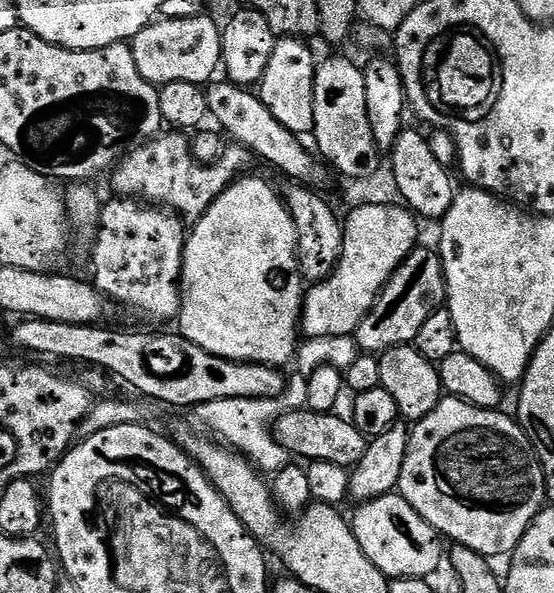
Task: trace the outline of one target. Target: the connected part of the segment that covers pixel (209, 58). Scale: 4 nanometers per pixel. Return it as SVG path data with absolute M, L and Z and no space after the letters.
M210 16L189 20L156 20L137 37L130 39L129 45L133 60L137 60L137 72L141 72L145 80L156 84L177 80L210 83L216 77L215 69L219 70L223 61L221 26Z

